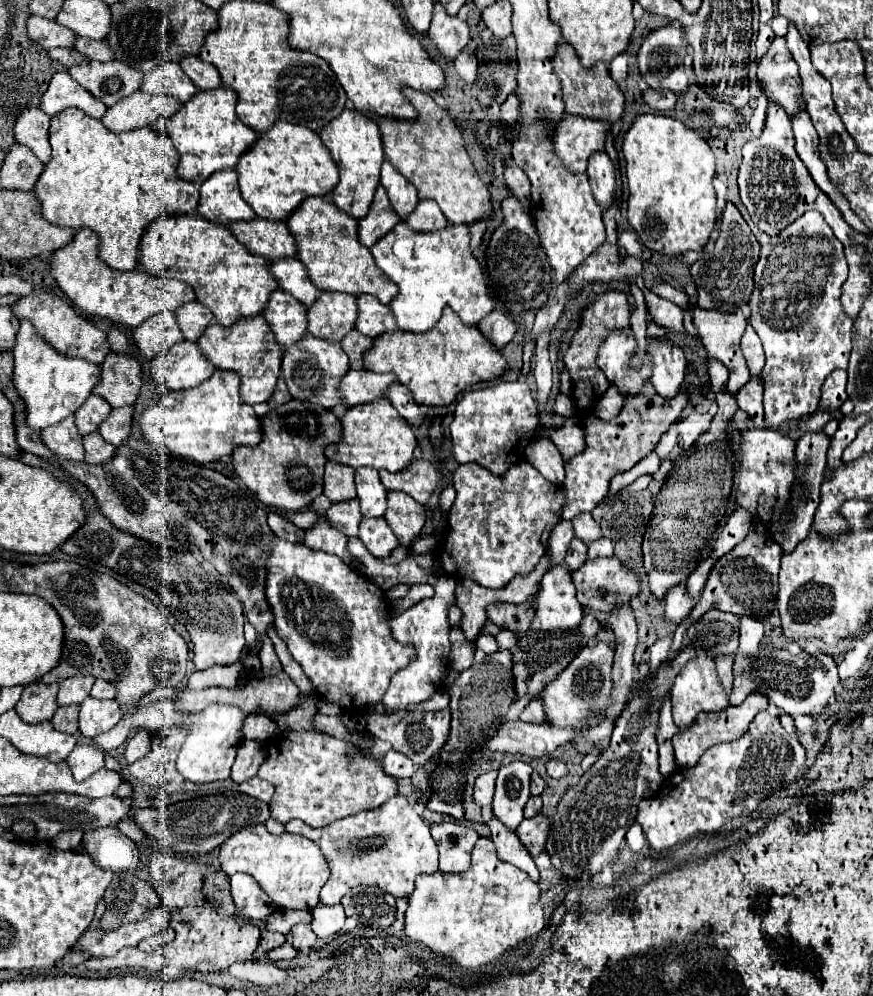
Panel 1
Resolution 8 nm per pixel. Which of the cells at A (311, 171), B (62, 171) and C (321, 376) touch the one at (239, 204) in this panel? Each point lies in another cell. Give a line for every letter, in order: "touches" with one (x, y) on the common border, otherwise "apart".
A: touches (242, 194)
B: touches (199, 198)
C: apart

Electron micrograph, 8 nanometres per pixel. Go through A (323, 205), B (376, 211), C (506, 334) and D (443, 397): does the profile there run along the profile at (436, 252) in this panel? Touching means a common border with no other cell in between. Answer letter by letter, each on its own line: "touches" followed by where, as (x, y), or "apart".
A: touches (384, 275)
B: touches (386, 233)
C: touches (485, 316)
D: touches (439, 320)

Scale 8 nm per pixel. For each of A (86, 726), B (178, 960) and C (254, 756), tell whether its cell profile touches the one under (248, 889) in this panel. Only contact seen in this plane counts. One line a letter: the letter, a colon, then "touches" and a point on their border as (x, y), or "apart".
A: apart
B: touches (232, 898)
C: apart

